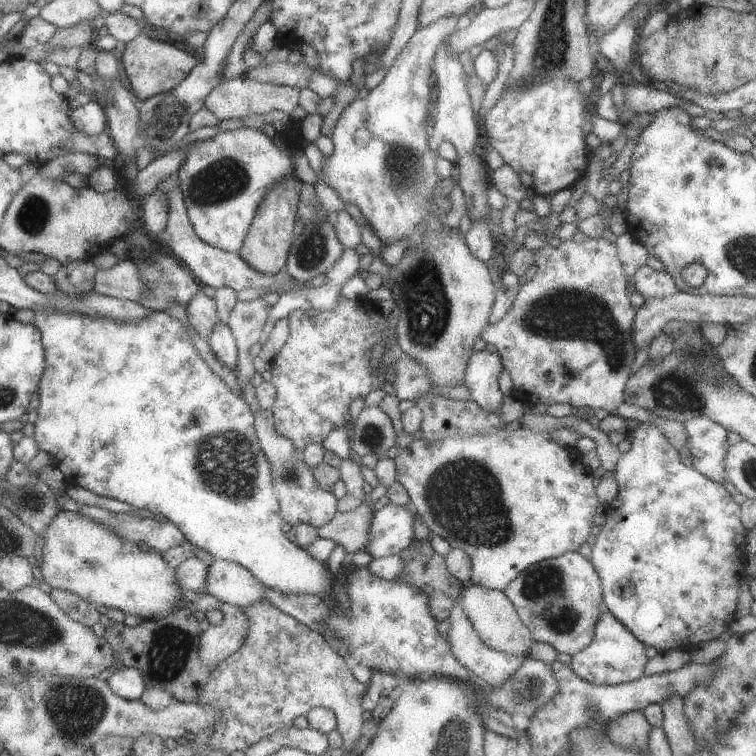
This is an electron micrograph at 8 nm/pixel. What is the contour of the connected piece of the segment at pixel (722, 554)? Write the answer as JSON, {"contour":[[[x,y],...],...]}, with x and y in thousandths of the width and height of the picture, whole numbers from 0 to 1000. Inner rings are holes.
{"contour":[[[860,558],[847,560],[840,569],[828,573],[833,585],[833,595],[820,602],[811,622],[811,631],[819,640],[817,656],[803,669],[802,690],[795,694],[788,717],[782,724],[780,743],[787,751],[798,783],[798,802],[807,808],[852,854],[864,854],[874,862],[888,861],[894,857],[894,844],[905,844],[905,833],[915,831],[918,836],[934,828],[942,817],[952,820],[960,831],[970,823],[971,810],[978,792],[979,766],[984,765],[988,698],[981,693],[979,679],[980,669],[968,659],[968,653],[955,639],[939,635],[926,627],[917,615],[906,615],[898,598],[886,587],[878,573]]]}

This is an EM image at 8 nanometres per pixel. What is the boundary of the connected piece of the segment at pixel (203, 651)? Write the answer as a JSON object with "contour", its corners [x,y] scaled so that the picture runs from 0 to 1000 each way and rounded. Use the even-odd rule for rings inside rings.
{"contour":[[[294,798],[291,807],[295,810],[295,820],[288,827],[270,827],[270,835],[263,840],[262,862],[266,874],[271,877],[286,877],[295,874],[300,868],[312,862],[323,849],[327,833],[328,819],[320,803]]]}

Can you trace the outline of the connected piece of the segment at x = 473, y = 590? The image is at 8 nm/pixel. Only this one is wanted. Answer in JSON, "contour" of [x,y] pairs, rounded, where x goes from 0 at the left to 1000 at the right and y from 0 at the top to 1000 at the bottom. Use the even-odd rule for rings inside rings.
{"contour":[[[618,771],[604,794],[626,825],[627,833],[635,847],[648,857],[676,866],[693,866],[700,864],[706,849],[700,831],[688,820],[683,806],[667,782],[644,779],[632,774]]]}

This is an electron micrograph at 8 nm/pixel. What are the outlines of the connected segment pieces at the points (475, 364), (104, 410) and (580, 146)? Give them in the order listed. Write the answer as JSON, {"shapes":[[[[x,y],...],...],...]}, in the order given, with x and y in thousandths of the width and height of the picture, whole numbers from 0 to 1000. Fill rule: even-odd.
{"shapes":[[[[642,462],[627,466],[614,501],[614,509],[620,516],[619,529],[627,530],[638,542],[659,546],[667,526],[659,508],[664,488],[665,479],[659,467]]],[[[53,411],[46,413],[44,421],[44,430],[50,434],[54,439],[56,455],[58,459],[60,483],[56,497],[53,499],[49,520],[50,520],[50,553],[45,562],[45,582],[49,585],[50,593],[53,595],[60,595],[70,604],[70,616],[74,618],[86,631],[95,632],[103,643],[111,644],[112,647],[120,648],[126,651],[130,656],[143,657],[147,660],[159,661],[161,664],[167,664],[167,667],[173,667],[180,673],[183,672],[193,672],[193,675],[198,675],[198,677],[204,677],[204,680],[214,680],[217,685],[222,685],[225,690],[229,690],[245,709],[245,714],[249,718],[262,724],[270,725],[272,730],[276,730],[284,739],[299,739],[316,747],[320,747],[327,755],[331,755],[331,759],[336,761],[336,765],[340,765],[349,776],[357,776],[358,779],[369,780],[370,783],[382,786],[382,787],[393,787],[393,786],[406,786],[418,788],[418,794],[422,794],[422,788],[426,786],[431,786],[431,783],[439,782],[440,770],[446,767],[448,761],[437,759],[431,755],[431,749],[429,749],[426,742],[418,741],[413,734],[409,734],[399,724],[396,724],[389,717],[384,716],[378,709],[377,704],[373,702],[374,688],[372,687],[369,679],[369,661],[365,659],[362,647],[361,647],[361,630],[360,620],[352,602],[347,598],[344,593],[341,578],[337,570],[337,550],[335,545],[331,542],[328,533],[320,526],[317,522],[313,522],[299,507],[296,503],[287,496],[278,484],[267,475],[265,467],[259,463],[259,459],[254,455],[253,447],[249,444],[249,434],[238,427],[235,422],[228,419],[222,411],[201,411],[200,417],[196,417],[192,422],[184,423],[183,426],[172,425],[172,426],[156,426],[152,423],[146,423],[140,419],[128,419],[128,418],[116,418],[112,415],[101,415],[101,414],[81,414],[81,413],[69,413],[69,411],[58,411],[54,414]],[[270,598],[275,598],[278,601],[278,608],[283,606],[283,611],[288,614],[288,616],[283,616],[283,619],[294,619],[294,622],[278,622],[280,627],[278,627],[278,638],[272,635],[275,630],[272,630],[272,622],[267,619],[270,614]]],[[[750,103],[730,104],[708,112],[697,112],[696,107],[668,111],[661,127],[636,160],[646,193],[653,196],[664,206],[668,217],[685,230],[692,228],[704,230],[706,233],[704,249],[709,257],[728,259],[739,251],[757,250],[757,246],[776,230],[780,201],[772,188],[775,180],[770,177],[770,165],[778,161],[778,157],[772,156],[772,149],[778,149],[772,135],[776,126],[765,120],[765,112],[766,110]]]]}

